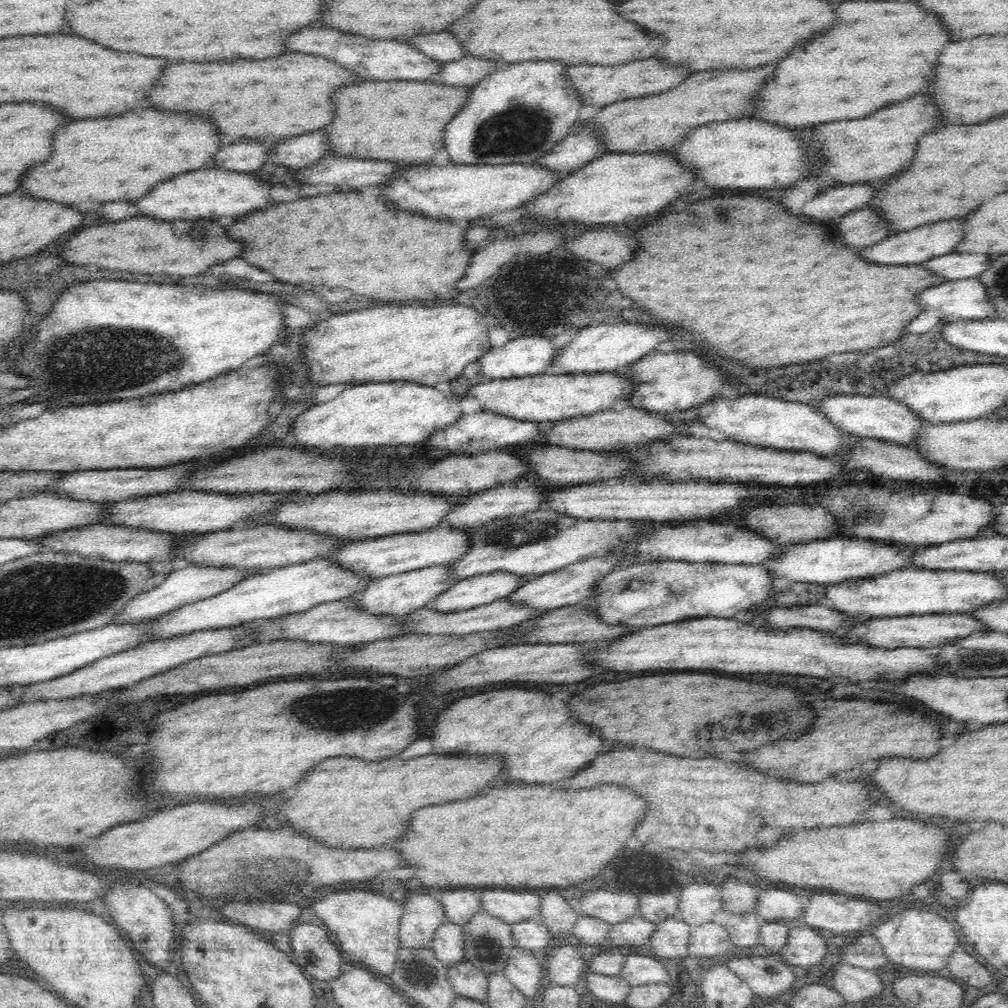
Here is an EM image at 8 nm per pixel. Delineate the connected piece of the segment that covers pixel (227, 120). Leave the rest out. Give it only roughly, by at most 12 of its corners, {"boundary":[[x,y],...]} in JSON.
{"boundary":[[322,56],[176,64],[148,94],[272,144],[362,80]]}

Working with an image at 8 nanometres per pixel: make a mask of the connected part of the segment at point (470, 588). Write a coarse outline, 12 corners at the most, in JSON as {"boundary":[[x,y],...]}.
{"boundary":[[506,571],[458,580],[430,604],[447,613],[506,599],[524,583]]}

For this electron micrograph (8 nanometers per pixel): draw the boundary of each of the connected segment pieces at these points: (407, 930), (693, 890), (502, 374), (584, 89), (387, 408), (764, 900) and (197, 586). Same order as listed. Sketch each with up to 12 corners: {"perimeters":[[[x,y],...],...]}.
{"perimeters":[[[426,893],[401,904],[402,947],[430,947],[446,923],[441,902]],[[686,884],[678,895],[681,920],[712,922],[722,912],[720,888]],[[514,338],[478,360],[487,381],[545,374],[551,339]],[[656,58],[570,66],[582,104],[604,108],[690,78]],[[356,385],[293,411],[299,448],[423,445],[462,398]],[[764,886],[755,911],[763,922],[800,920],[790,890]],[[176,567],[110,623],[137,623],[216,596],[258,572]]]}

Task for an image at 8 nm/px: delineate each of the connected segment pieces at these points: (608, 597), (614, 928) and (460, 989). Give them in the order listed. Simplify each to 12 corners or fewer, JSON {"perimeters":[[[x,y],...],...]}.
{"perimeters":[[[647,561],[600,580],[590,607],[646,628],[746,616],[764,565]],[[636,914],[610,925],[612,947],[648,945],[653,923]],[[464,960],[447,968],[456,995],[488,1004],[488,974]]]}

